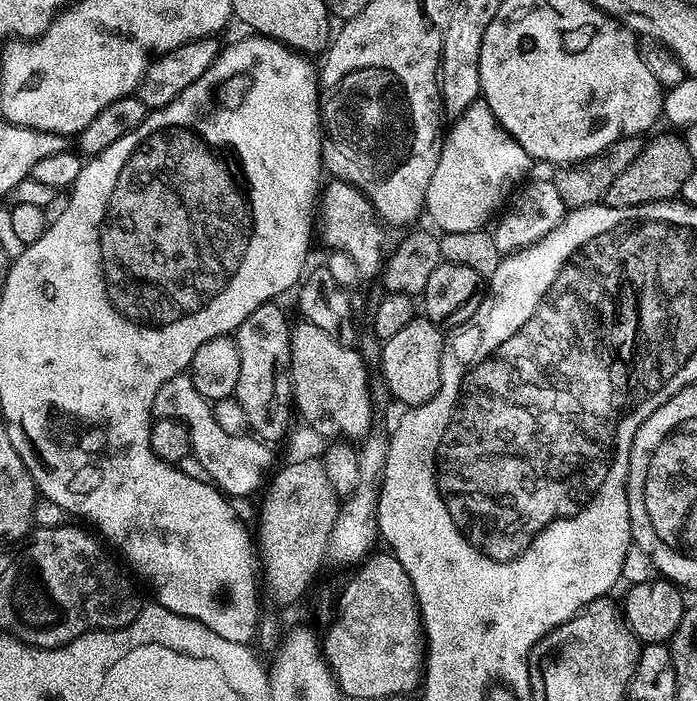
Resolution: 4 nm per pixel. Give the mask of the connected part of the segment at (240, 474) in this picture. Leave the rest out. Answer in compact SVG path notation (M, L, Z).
M179 372L174 378L162 382L158 394L154 394L152 415L158 420L162 418L178 420L188 427L194 460L200 463L201 470L205 472L203 475L221 492L235 498L248 496L251 492L259 493L265 487L273 471L272 452L268 449L271 447L252 434L246 436L226 434L226 430L222 430L222 426L214 422L210 401L202 398L198 390L194 390L194 382L188 372Z

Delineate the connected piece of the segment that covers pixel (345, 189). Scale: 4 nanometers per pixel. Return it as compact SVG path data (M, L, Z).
M329 179L318 196L318 232L324 235L329 249L344 252L354 260L359 275L379 277L382 272L382 252L380 256L381 221L367 195L357 189L355 183Z

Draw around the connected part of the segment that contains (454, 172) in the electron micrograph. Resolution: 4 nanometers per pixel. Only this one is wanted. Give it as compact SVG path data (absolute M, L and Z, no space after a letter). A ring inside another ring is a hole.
M482 98L475 100L451 123L452 129L447 129L441 143L441 161L438 162L434 178L430 179L429 192L425 196L426 213L440 227L441 233L484 228L487 220L491 221L501 211L500 203L505 199L504 204L517 191L518 186L525 183L524 175L528 167L534 164L526 150L522 150L522 146L518 146L516 139L498 122L498 118L494 118L490 106Z

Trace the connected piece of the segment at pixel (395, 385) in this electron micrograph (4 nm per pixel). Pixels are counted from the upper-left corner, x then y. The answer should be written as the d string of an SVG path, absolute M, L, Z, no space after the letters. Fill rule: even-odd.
M417 318L408 323L394 338L383 341L378 367L384 375L388 392L404 406L415 406L430 402L440 385L440 367L445 333L434 322Z

